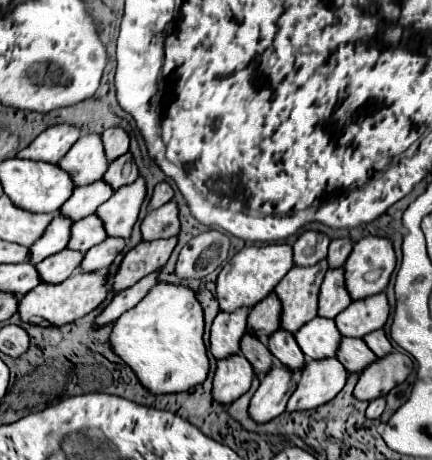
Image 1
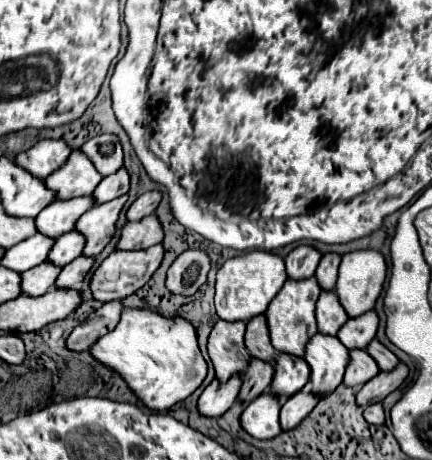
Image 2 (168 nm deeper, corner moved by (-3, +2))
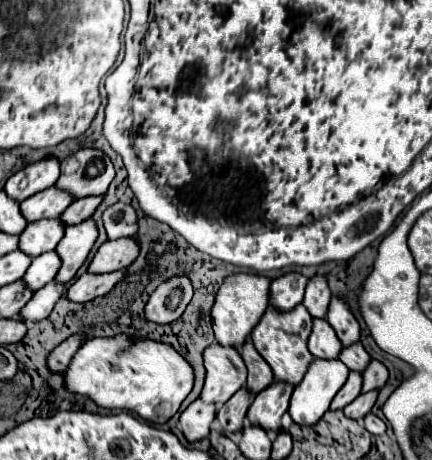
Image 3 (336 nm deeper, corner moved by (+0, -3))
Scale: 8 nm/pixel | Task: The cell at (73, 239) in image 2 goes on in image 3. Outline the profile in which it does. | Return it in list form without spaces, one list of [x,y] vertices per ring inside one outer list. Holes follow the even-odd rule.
[[[48,251],[46,255],[32,259],[30,267],[26,269],[26,275],[22,277],[24,287],[32,293],[42,289],[46,283],[54,279],[54,275],[58,273],[58,267],[60,267],[60,257],[56,255],[56,251]]]

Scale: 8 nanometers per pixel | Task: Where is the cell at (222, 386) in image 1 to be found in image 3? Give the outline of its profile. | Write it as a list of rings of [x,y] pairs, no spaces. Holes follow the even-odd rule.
[[[196,399],[182,415],[180,415],[180,429],[188,443],[196,443],[208,437],[210,425],[216,417],[214,405],[202,405],[200,399]]]

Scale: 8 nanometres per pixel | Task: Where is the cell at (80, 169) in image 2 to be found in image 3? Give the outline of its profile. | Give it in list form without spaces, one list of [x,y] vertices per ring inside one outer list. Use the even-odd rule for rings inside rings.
[[[50,187],[46,191],[40,191],[38,195],[32,195],[30,199],[24,199],[20,203],[22,217],[28,223],[34,223],[38,219],[56,219],[62,215],[62,211],[72,203],[74,199],[56,187]]]

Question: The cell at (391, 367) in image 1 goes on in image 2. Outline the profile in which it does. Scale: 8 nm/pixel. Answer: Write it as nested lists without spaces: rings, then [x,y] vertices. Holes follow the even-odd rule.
[[[399,362],[393,372],[379,372],[365,386],[361,386],[361,390],[357,392],[357,404],[365,408],[369,404],[381,402],[387,394],[391,394],[403,384],[407,374],[409,374],[409,368],[403,362]]]

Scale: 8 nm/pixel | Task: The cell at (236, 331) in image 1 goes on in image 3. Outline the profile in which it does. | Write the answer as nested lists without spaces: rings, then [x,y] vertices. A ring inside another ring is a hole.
[[[212,343],[204,351],[206,383],[200,399],[204,403],[224,405],[246,383],[246,365],[238,351]]]

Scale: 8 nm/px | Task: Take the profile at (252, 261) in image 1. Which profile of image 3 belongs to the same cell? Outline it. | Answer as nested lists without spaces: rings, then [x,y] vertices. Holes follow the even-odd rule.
[[[238,273],[238,275],[230,275],[224,279],[218,295],[216,295],[216,303],[212,307],[212,323],[214,323],[214,335],[216,341],[222,347],[234,347],[240,349],[246,339],[250,337],[252,329],[256,327],[256,323],[260,321],[260,317],[266,311],[266,303],[268,303],[268,287],[270,287],[270,279],[262,277],[262,275],[248,275],[248,273]]]

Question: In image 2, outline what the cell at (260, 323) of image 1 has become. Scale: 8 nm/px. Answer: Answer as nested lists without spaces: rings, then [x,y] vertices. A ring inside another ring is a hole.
[[[259,314],[257,318],[251,318],[247,322],[245,346],[251,356],[261,358],[261,360],[273,360],[277,356],[269,338],[269,326],[265,322],[265,314]]]

